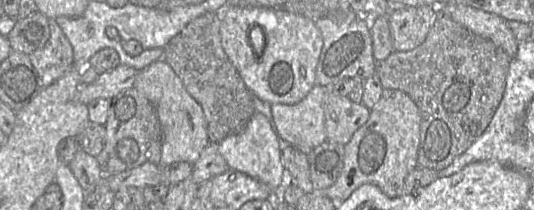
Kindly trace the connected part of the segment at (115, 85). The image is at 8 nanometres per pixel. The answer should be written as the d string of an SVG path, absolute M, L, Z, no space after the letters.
M119 64L116 68L99 75L89 85L77 87L77 100L85 105L100 99L112 99L123 90L134 87L137 71L133 67Z

